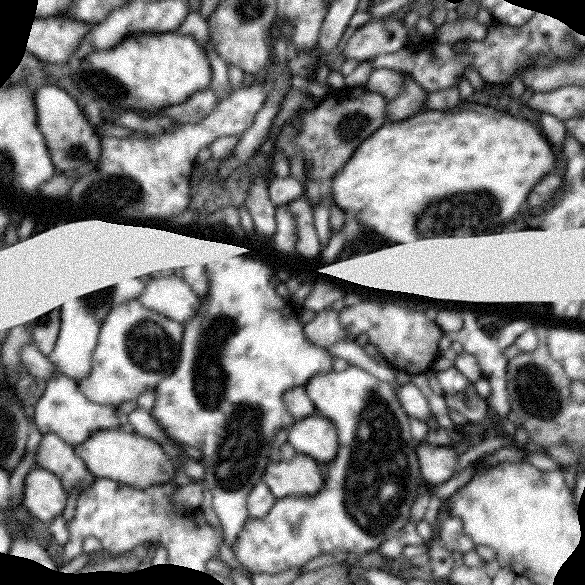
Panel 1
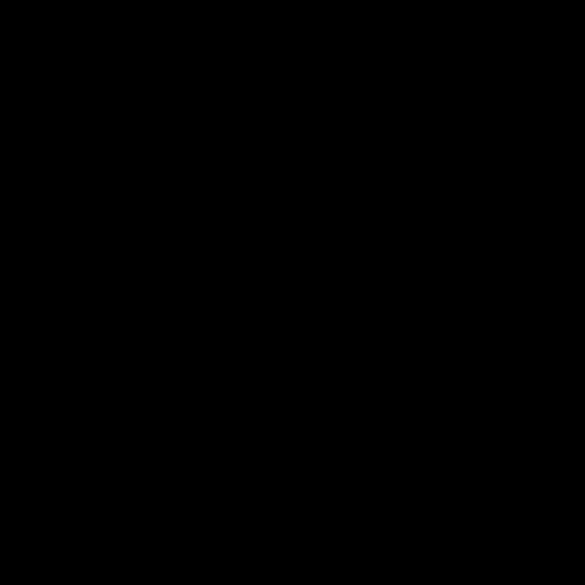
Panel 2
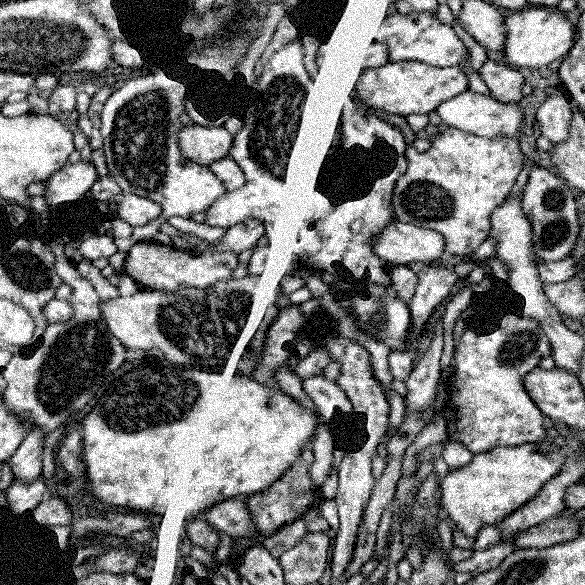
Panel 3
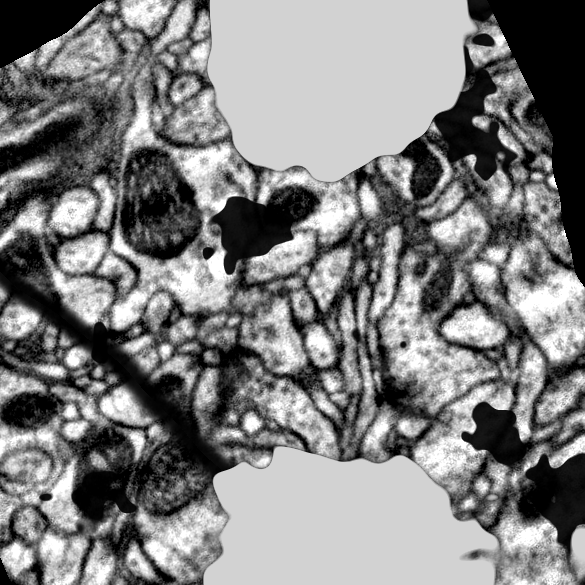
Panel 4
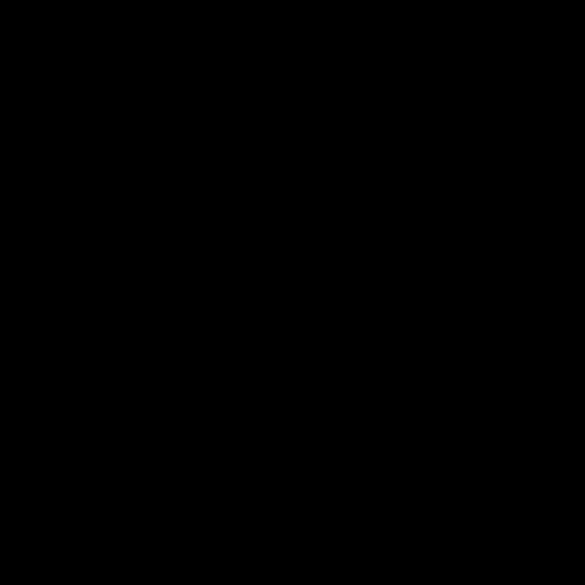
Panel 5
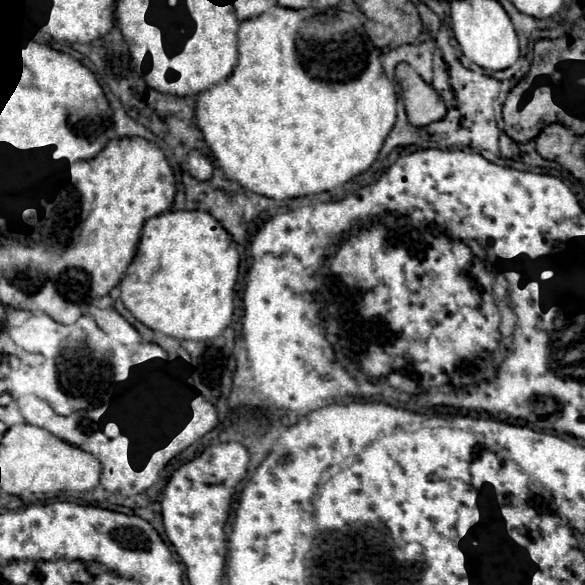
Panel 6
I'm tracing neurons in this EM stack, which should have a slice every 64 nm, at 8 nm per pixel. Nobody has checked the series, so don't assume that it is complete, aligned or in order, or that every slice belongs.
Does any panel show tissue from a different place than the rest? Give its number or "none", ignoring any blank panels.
6

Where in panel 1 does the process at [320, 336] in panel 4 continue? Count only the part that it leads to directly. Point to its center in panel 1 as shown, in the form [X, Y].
[236, 361]

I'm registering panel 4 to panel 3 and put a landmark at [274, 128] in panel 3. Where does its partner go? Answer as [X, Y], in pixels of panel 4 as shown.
[149, 203]

